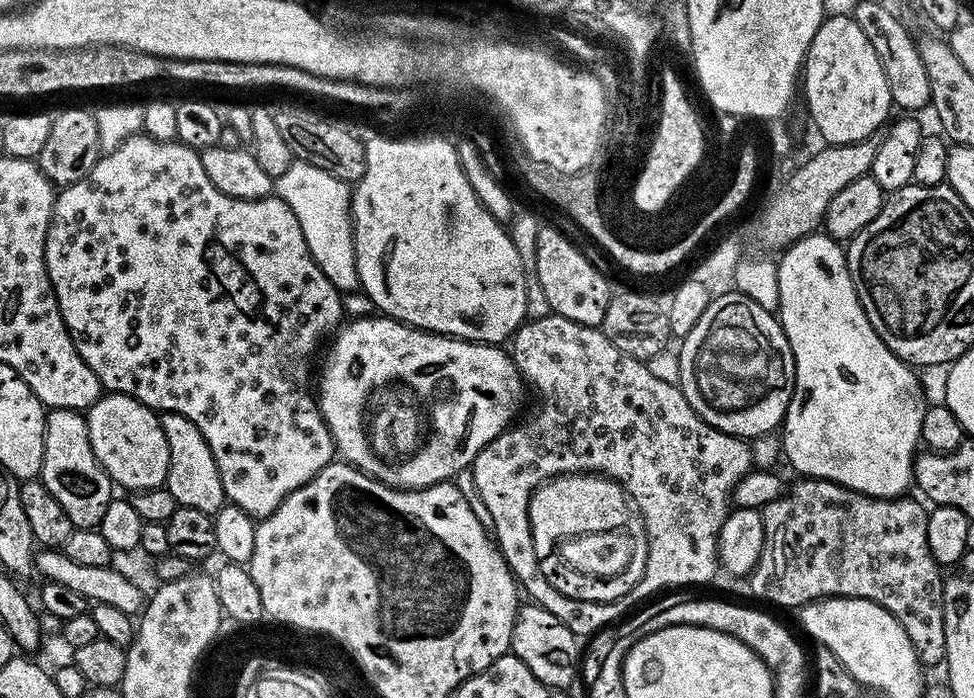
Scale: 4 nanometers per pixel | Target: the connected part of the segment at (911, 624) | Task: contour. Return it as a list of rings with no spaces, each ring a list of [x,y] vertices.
[[[800,478],[797,481],[793,488],[791,485],[783,496],[762,509],[764,545],[756,568],[747,577],[749,590],[768,604],[793,610],[833,596],[872,600],[882,606],[882,610],[898,618],[921,665],[943,665],[946,654],[945,577],[940,576],[941,565],[937,564],[934,554],[930,554],[930,542],[926,542],[929,509],[919,499],[883,500],[855,492],[829,480]]]

